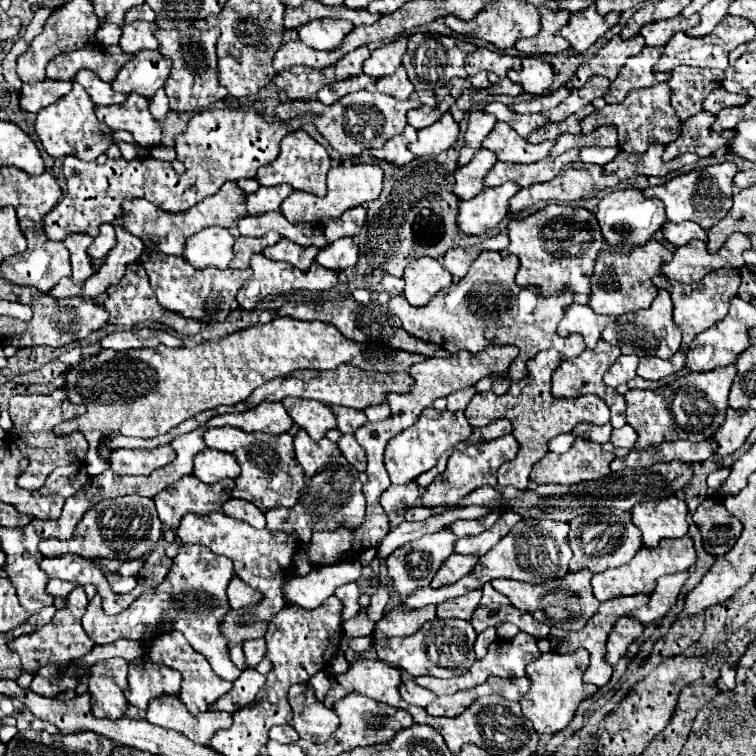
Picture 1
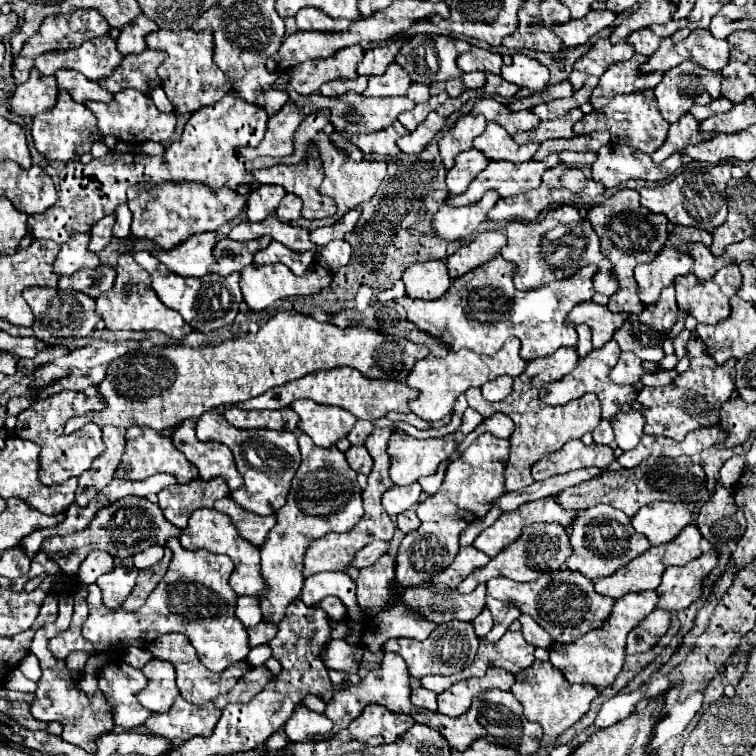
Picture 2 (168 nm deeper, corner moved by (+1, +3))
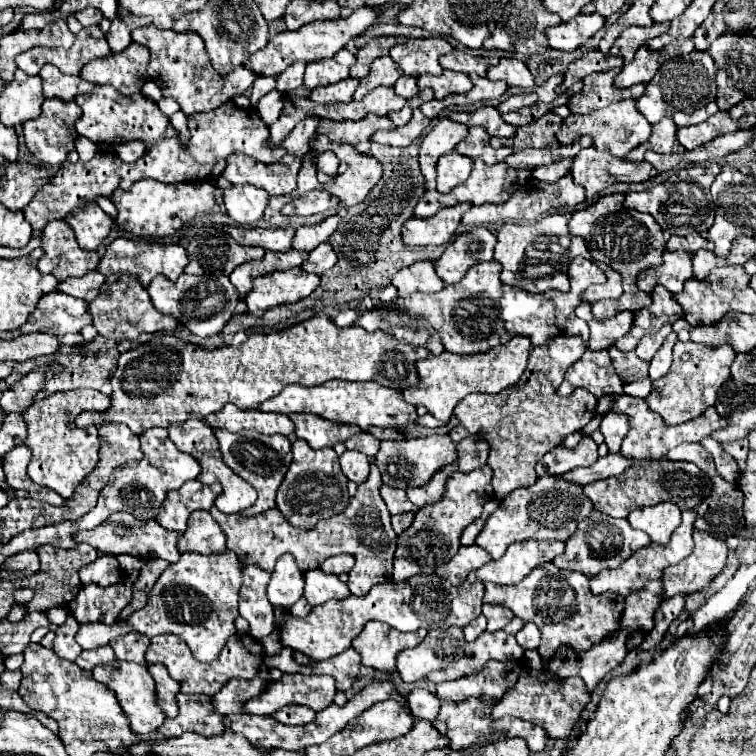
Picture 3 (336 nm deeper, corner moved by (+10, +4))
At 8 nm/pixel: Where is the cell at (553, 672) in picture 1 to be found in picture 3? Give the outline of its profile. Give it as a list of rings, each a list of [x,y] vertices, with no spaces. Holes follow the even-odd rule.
[[[524,666],[516,684],[510,690],[506,690],[502,700],[498,700],[498,704],[492,708],[492,716],[502,718],[502,716],[510,714],[510,716],[516,716],[516,718],[542,726],[550,738],[566,738],[572,732],[576,720],[580,718],[580,714],[588,702],[590,702],[590,694],[588,694],[582,678],[574,676],[574,678],[560,680],[546,670],[532,670],[532,668]]]

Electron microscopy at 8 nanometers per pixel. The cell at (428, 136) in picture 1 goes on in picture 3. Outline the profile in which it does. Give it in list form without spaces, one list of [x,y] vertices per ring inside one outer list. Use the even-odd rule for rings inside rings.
[[[414,110],[414,116],[406,126],[400,126],[392,132],[376,132],[372,140],[378,144],[390,144],[390,146],[404,148],[404,146],[410,146],[428,124],[430,124],[430,118],[426,118],[420,110]]]

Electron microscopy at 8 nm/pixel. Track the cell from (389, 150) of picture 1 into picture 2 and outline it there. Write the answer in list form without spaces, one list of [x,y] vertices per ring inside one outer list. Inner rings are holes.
[[[393,121],[387,129],[375,131],[375,133],[365,133],[365,135],[355,135],[355,137],[347,137],[345,133],[341,133],[343,139],[347,139],[349,143],[353,143],[357,149],[361,149],[363,153],[373,153],[373,155],[399,155],[399,147],[397,147],[397,139],[407,135],[409,131],[399,123]]]

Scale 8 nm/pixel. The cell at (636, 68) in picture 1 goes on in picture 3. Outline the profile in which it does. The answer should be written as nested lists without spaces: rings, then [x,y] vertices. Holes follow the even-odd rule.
[[[614,68],[614,70],[606,70],[606,72],[594,72],[594,74],[588,74],[582,82],[582,90],[578,94],[574,94],[568,102],[568,108],[572,114],[588,114],[588,112],[594,112],[598,108],[606,108],[610,106],[612,102],[620,102],[620,100],[626,100],[626,98],[640,98],[646,84],[634,84],[630,88],[616,88],[614,86],[614,76],[618,74],[620,70]]]

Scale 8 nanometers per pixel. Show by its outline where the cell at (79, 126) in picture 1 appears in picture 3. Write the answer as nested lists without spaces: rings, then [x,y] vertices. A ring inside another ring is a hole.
[[[46,98],[42,104],[42,114],[24,122],[24,138],[28,150],[46,166],[60,166],[68,160],[68,154],[74,150],[74,140],[78,132],[74,128],[76,120],[82,116],[82,110],[76,102],[62,102],[58,98]]]

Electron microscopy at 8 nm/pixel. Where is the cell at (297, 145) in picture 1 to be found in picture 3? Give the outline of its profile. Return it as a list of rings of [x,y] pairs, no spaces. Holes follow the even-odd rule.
[[[230,156],[226,172],[222,174],[232,184],[254,184],[268,194],[290,194],[296,190],[296,174],[302,160],[286,156],[274,164],[262,164],[248,156]]]

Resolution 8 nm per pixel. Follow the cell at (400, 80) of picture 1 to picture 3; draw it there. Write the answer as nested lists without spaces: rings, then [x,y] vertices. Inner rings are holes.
[[[382,56],[382,58],[374,60],[374,64],[370,68],[370,74],[360,80],[360,86],[354,92],[354,100],[362,100],[370,90],[374,90],[378,86],[392,88],[402,74],[404,72],[396,66],[396,62],[390,56]]]

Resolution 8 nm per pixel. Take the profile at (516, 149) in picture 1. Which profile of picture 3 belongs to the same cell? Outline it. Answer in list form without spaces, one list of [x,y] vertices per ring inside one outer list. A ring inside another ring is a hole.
[[[472,126],[468,136],[456,146],[458,152],[462,152],[464,156],[470,156],[472,160],[480,158],[484,160],[486,164],[498,164],[498,162],[504,162],[506,156],[510,156],[514,150],[510,146],[502,146],[502,148],[492,148],[490,146],[490,136],[484,128],[480,126]]]

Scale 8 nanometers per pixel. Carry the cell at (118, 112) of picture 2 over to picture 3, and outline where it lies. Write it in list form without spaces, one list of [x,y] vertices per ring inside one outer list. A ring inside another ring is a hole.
[[[96,86],[90,94],[78,94],[76,104],[82,108],[82,116],[76,124],[76,132],[86,136],[96,144],[122,144],[130,140],[142,140],[146,144],[154,144],[166,132],[170,120],[160,112],[160,108],[144,98],[142,94],[122,96],[110,86]]]

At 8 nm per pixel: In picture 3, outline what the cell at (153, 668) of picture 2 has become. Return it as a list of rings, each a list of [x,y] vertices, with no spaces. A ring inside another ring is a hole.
[[[146,664],[146,668],[156,682],[156,704],[164,710],[164,714],[168,718],[174,718],[178,714],[174,696],[180,692],[180,684],[170,678],[166,666],[162,666],[162,664]]]

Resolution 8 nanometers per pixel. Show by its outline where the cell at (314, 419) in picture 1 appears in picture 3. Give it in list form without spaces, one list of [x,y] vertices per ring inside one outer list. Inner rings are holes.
[[[290,414],[290,420],[296,424],[296,436],[306,440],[314,450],[346,442],[352,434],[360,432],[354,424],[336,424],[314,414]]]

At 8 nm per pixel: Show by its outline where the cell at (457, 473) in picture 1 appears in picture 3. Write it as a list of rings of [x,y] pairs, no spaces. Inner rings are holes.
[[[488,464],[472,470],[472,472],[454,472],[446,480],[446,490],[442,498],[434,504],[420,508],[414,516],[410,528],[406,528],[398,536],[396,556],[394,556],[394,582],[404,582],[410,576],[434,572],[440,564],[446,564],[460,548],[460,534],[462,530],[472,524],[480,514],[488,500],[494,498],[492,490],[492,470]]]

